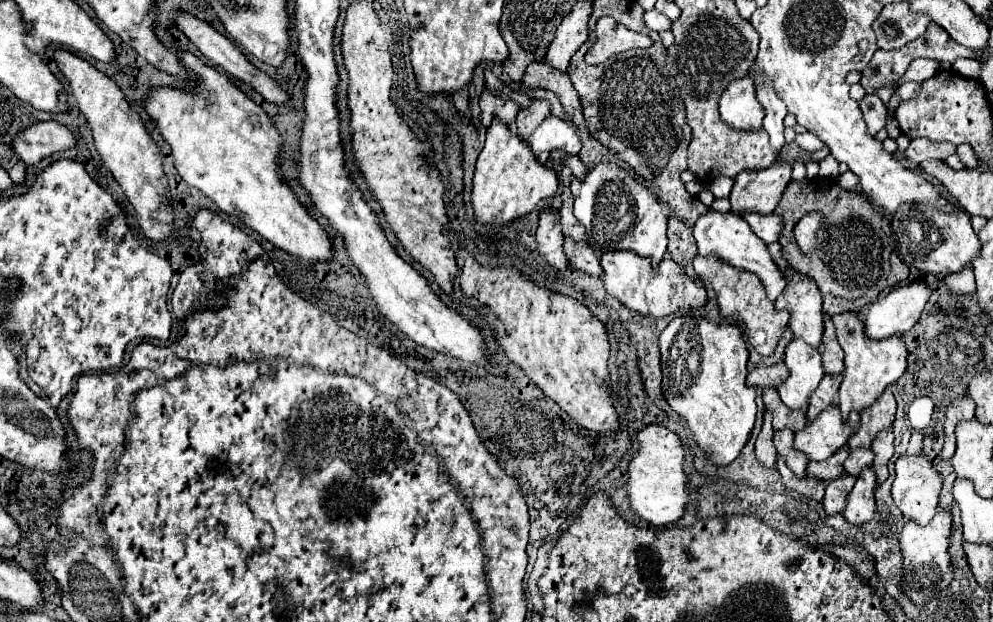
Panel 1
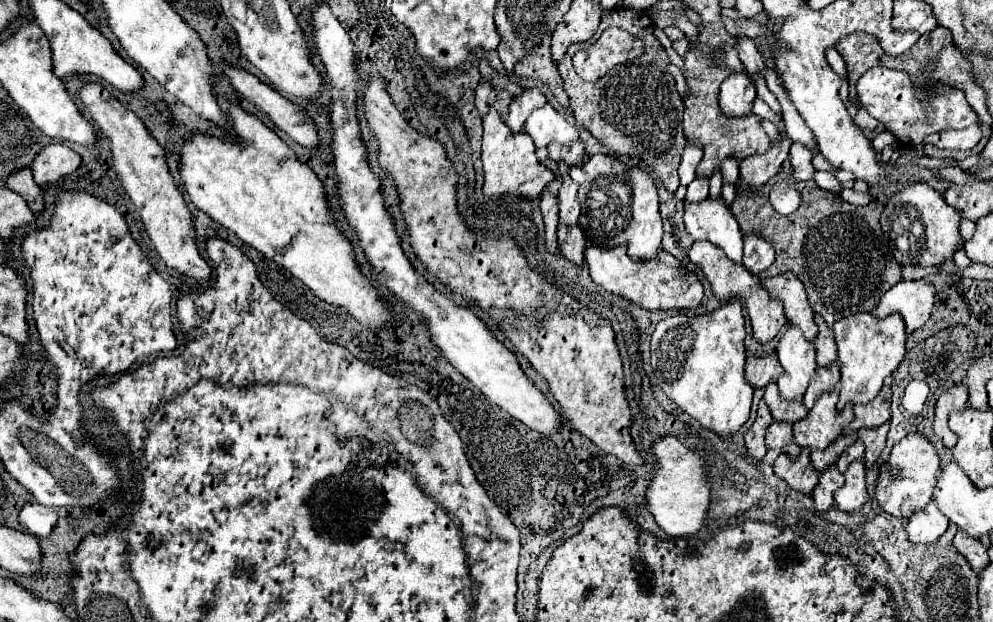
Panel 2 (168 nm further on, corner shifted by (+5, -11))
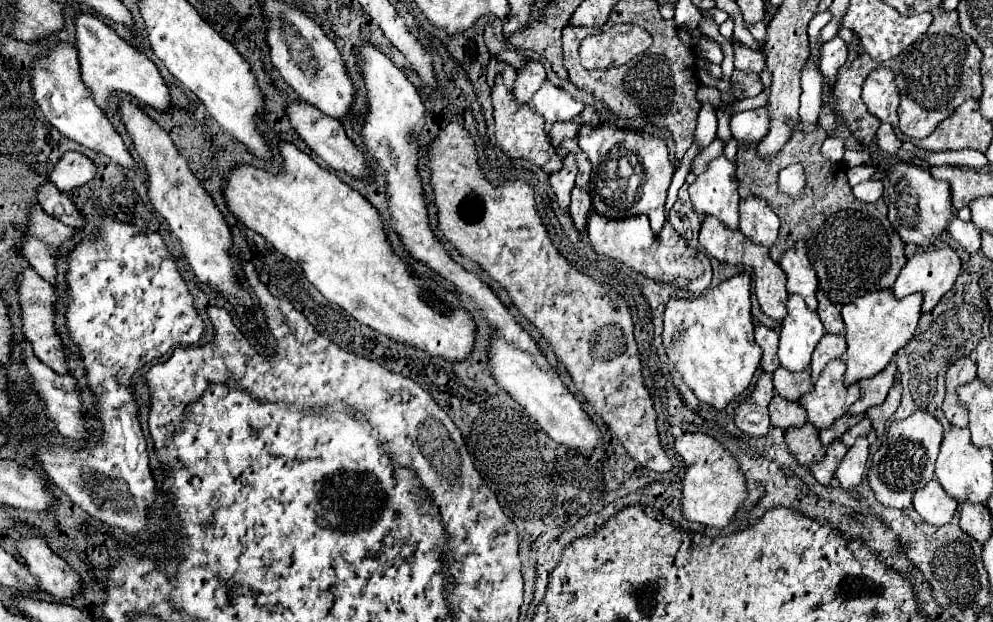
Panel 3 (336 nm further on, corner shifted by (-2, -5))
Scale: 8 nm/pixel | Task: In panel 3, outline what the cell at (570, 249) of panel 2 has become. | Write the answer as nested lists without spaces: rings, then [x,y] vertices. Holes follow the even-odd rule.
[[[574,188],[568,208],[570,208],[570,214],[572,214],[576,228],[584,230],[586,228],[586,216],[592,210],[592,200],[590,200],[588,190],[586,188]]]

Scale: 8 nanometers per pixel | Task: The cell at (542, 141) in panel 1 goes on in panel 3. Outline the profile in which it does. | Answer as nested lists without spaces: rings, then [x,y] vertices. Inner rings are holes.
[[[550,80],[540,86],[530,104],[546,118],[546,124],[554,124],[556,120],[572,120],[584,110],[584,104],[580,100],[570,96],[566,90],[554,86]]]

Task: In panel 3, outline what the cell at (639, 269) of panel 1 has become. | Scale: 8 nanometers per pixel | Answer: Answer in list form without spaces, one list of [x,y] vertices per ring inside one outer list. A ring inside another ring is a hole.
[[[594,212],[588,214],[586,230],[596,252],[612,256],[614,260],[628,264],[632,270],[656,282],[674,284],[676,290],[684,296],[702,294],[712,280],[712,268],[708,256],[704,252],[698,252],[696,248],[688,248],[686,240],[672,228],[668,220],[664,222],[662,230],[654,236],[648,216],[626,216],[624,220],[604,220],[604,216],[596,216]]]

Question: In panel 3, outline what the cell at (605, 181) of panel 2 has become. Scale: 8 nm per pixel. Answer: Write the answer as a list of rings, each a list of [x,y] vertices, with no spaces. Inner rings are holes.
[[[582,124],[578,132],[578,144],[580,150],[586,152],[588,160],[592,162],[588,188],[594,210],[606,218],[626,218],[632,214],[646,214],[650,218],[652,230],[658,232],[666,220],[664,202],[674,174],[664,138],[646,136],[644,132],[638,130],[618,128],[616,124],[598,124],[598,126]],[[618,150],[638,150],[642,172],[634,172],[632,168],[632,176],[628,178],[618,176]]]

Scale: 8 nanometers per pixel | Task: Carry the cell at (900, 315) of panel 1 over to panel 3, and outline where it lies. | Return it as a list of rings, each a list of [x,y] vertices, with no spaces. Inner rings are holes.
[[[936,242],[924,250],[918,250],[902,268],[896,284],[894,284],[894,294],[896,296],[908,296],[914,292],[922,292],[924,294],[924,304],[922,304],[922,312],[932,310],[940,298],[952,290],[956,278],[960,274],[960,258],[956,254],[956,250],[952,250],[950,246]]]

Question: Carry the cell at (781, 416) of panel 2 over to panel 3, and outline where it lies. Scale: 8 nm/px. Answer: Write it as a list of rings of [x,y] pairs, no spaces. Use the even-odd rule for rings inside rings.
[[[776,368],[776,372],[772,374],[774,378],[774,388],[776,392],[786,398],[786,400],[800,400],[806,392],[812,390],[812,380],[810,380],[810,372],[788,372],[786,368]]]

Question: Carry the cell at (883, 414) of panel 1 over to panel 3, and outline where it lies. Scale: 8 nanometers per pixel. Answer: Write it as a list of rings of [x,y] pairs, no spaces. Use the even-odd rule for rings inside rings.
[[[896,362],[888,364],[880,376],[872,376],[872,380],[860,380],[860,398],[848,408],[850,414],[864,414],[870,406],[878,406],[888,396],[888,390],[892,388],[896,378]]]

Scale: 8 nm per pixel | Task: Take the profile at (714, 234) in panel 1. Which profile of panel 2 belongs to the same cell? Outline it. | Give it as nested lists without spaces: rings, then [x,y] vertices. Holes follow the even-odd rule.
[[[707,198],[701,204],[689,204],[685,208],[685,228],[695,242],[707,240],[721,248],[731,262],[743,264],[743,234],[723,200]]]

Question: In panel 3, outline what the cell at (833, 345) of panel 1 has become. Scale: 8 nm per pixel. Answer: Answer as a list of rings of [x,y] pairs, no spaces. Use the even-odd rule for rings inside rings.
[[[818,290],[818,316],[824,324],[824,328],[830,332],[830,334],[844,334],[844,322],[842,322],[842,316],[840,316],[840,310],[836,308],[836,304],[832,304],[828,300],[828,296],[824,296],[824,292]]]

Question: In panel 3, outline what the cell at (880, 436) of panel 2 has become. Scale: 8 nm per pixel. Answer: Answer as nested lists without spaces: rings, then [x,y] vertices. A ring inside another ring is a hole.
[[[896,380],[892,386],[892,392],[888,392],[888,400],[884,400],[884,404],[880,404],[876,408],[868,408],[866,416],[872,420],[872,428],[876,430],[878,436],[884,436],[886,422],[896,412],[898,404],[900,404],[900,396],[902,396],[902,386],[900,386],[900,380]]]

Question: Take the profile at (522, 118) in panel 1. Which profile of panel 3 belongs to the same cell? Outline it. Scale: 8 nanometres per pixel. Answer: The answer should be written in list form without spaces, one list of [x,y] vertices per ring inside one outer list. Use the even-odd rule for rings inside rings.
[[[536,60],[526,62],[524,68],[518,70],[518,78],[514,82],[514,94],[518,102],[520,104],[528,102],[534,96],[534,92],[542,86],[544,80],[546,80],[546,72],[544,72],[542,62],[536,62]]]

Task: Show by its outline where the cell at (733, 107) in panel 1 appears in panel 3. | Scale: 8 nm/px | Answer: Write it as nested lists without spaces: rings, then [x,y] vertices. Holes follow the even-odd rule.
[[[734,42],[734,66],[738,70],[750,70],[750,72],[762,72],[764,56],[758,50],[752,50],[744,46],[742,42]]]

